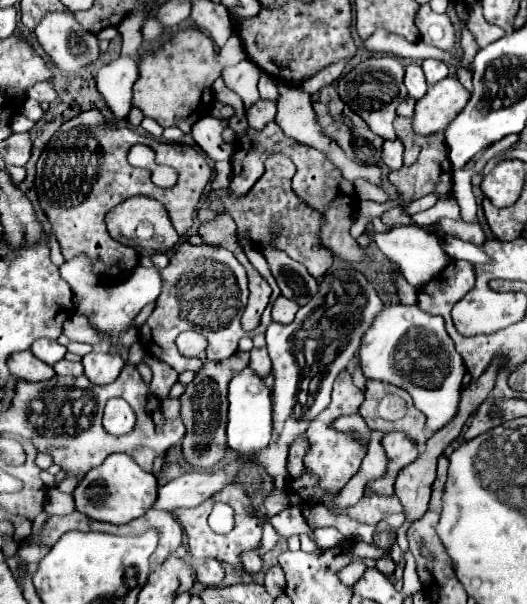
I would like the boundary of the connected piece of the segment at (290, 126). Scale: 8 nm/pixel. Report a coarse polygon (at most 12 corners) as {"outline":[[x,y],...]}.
{"outline":[[278,84],[276,124],[324,152],[346,180],[380,186],[378,166],[360,166],[320,134],[308,92]]}

